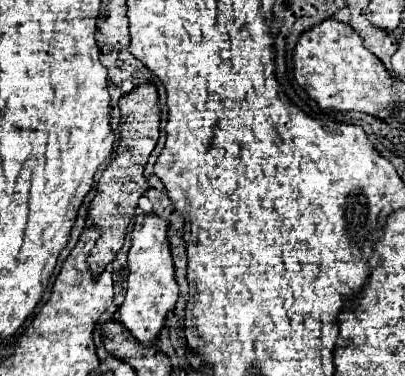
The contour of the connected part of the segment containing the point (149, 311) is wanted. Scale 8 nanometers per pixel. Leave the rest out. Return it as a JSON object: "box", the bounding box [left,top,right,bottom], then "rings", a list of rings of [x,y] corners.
{"box":[119,214,179,346],"rings":[[[139,214],[131,232],[131,248],[127,254],[127,294],[119,306],[119,322],[141,342],[143,346],[153,346],[167,312],[175,306],[179,296],[179,286],[175,280],[175,266],[167,242],[167,220],[155,214]]]}

